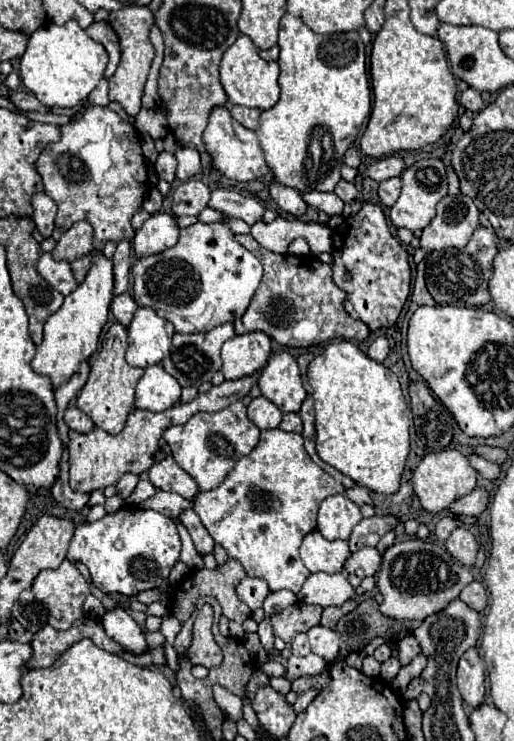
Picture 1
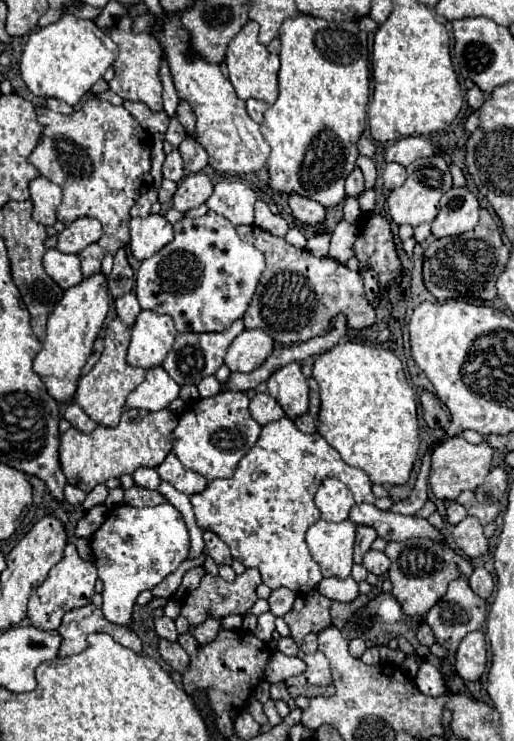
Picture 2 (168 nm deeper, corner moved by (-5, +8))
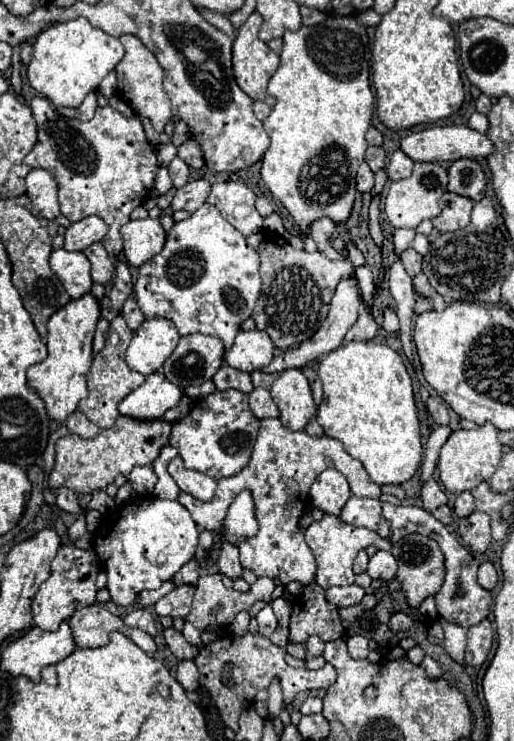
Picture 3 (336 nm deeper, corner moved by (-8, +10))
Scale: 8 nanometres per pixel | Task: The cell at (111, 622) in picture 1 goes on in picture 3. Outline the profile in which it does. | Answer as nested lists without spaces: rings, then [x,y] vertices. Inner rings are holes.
[[[154,496],[148,498],[140,498],[134,500],[132,504],[126,504],[126,510],[116,510],[112,514],[108,514],[102,520],[100,530],[94,536],[94,552],[100,558],[106,574],[108,574],[108,592],[110,598],[116,606],[130,606],[134,604],[134,600],[142,590],[152,590],[152,588],[160,588],[162,582],[170,580],[188,560],[194,558],[196,548],[198,548],[198,526],[192,520],[190,512],[176,500],[160,500]]]

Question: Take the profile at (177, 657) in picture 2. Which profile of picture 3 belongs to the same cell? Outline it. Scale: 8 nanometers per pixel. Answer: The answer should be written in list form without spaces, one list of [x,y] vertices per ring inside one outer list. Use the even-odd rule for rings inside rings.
[[[180,660],[176,668],[176,680],[186,688],[186,690],[196,690],[198,688],[198,668],[192,660]]]

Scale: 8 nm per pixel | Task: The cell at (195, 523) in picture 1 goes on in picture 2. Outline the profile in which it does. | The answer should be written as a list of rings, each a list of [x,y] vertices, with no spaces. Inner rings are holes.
[[[203,532],[203,538],[205,538],[205,552],[215,560],[215,564],[223,566],[231,566],[231,552],[229,552],[229,546],[213,532]]]

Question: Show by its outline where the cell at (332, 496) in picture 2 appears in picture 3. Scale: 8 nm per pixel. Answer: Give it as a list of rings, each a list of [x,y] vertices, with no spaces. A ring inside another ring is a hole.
[[[324,470],[310,488],[310,500],[324,514],[338,516],[350,498],[348,480],[338,470]]]

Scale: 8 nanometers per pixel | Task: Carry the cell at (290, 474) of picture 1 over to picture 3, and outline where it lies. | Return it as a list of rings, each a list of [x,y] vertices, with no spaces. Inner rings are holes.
[[[266,418],[260,422],[258,440],[254,444],[252,456],[248,466],[230,478],[218,480],[216,494],[210,502],[202,502],[186,492],[180,492],[178,502],[192,514],[194,522],[210,530],[214,534],[224,532],[224,518],[232,504],[232,500],[242,492],[248,490],[254,498],[254,510],[258,520],[258,532],[252,538],[242,538],[238,544],[240,562],[244,568],[252,570],[256,576],[278,578],[284,586],[290,582],[300,582],[304,586],[314,582],[316,576],[316,560],[304,540],[304,530],[300,526],[300,518],[304,516],[310,504],[310,486],[326,468],[334,468],[350,478],[350,490],[358,498],[380,498],[380,486],[370,482],[366,468],[362,462],[354,460],[342,446],[340,440],[330,436],[308,436],[304,430],[290,430],[278,418]]]

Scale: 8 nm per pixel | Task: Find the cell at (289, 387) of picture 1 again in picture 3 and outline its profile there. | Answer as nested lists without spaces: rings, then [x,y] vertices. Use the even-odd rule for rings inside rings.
[[[298,368],[284,370],[270,388],[274,402],[280,408],[280,422],[286,428],[302,430],[308,420],[316,414],[316,404],[312,400],[312,390]]]

